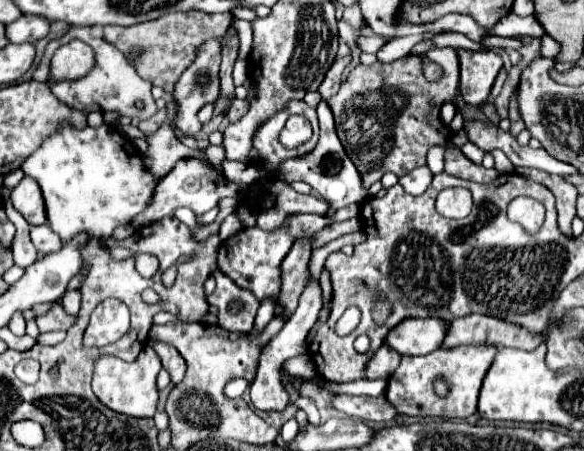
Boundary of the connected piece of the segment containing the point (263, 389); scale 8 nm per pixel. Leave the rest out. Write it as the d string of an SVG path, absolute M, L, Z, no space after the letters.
M308 272L308 282L306 282L306 288L304 288L304 292L300 296L298 308L294 310L290 320L284 324L284 328L262 350L258 374L256 374L256 378L254 378L252 386L250 386L250 398L252 398L254 408L280 412L290 404L290 396L288 396L288 392L286 392L286 388L284 388L284 384L280 380L280 368L282 368L284 360L288 360L292 356L298 356L298 354L306 354L306 336L308 336L310 328L316 324L320 308L322 308L322 288L320 288L320 282L312 276L312 272Z

